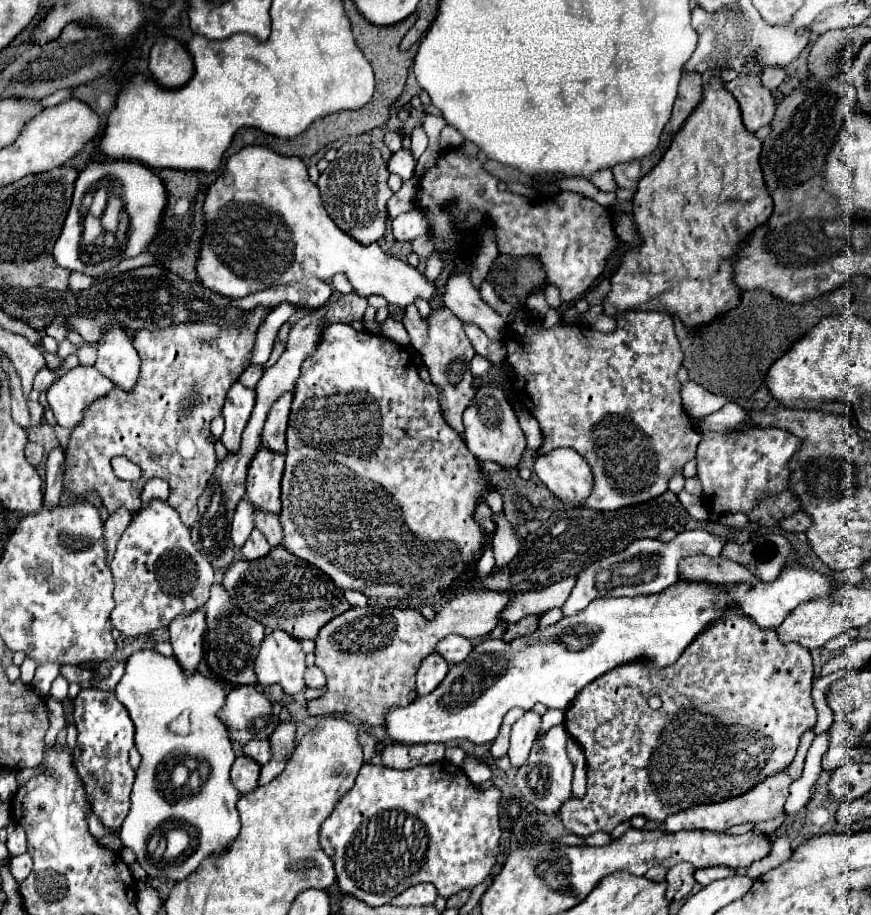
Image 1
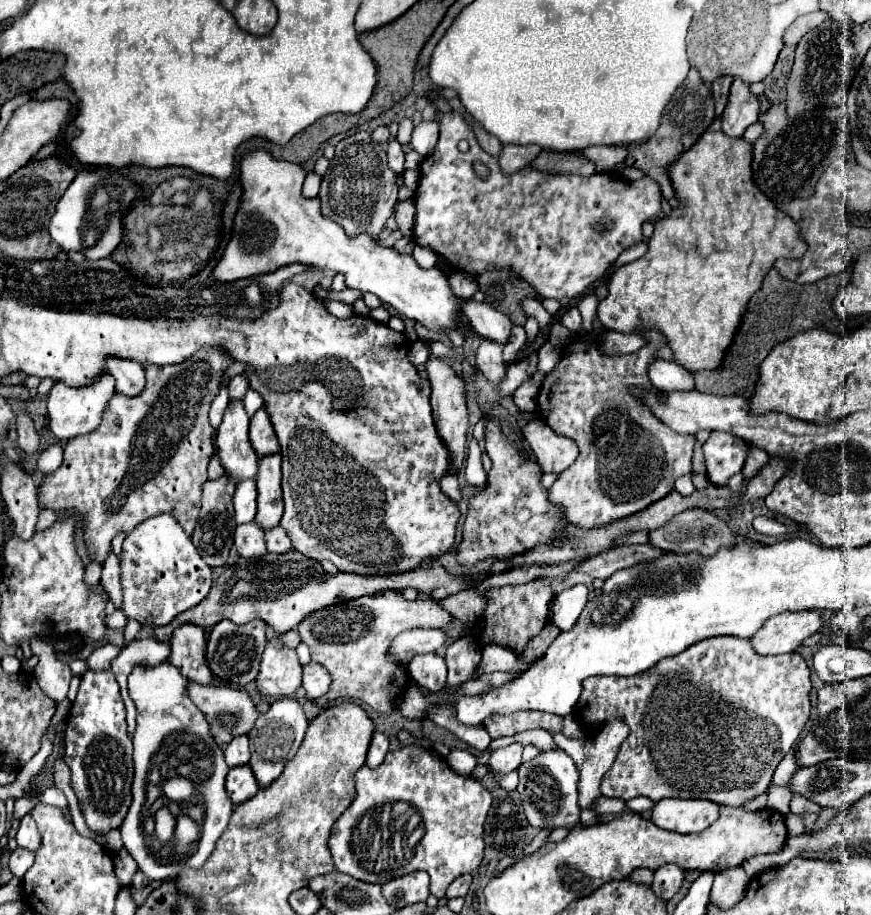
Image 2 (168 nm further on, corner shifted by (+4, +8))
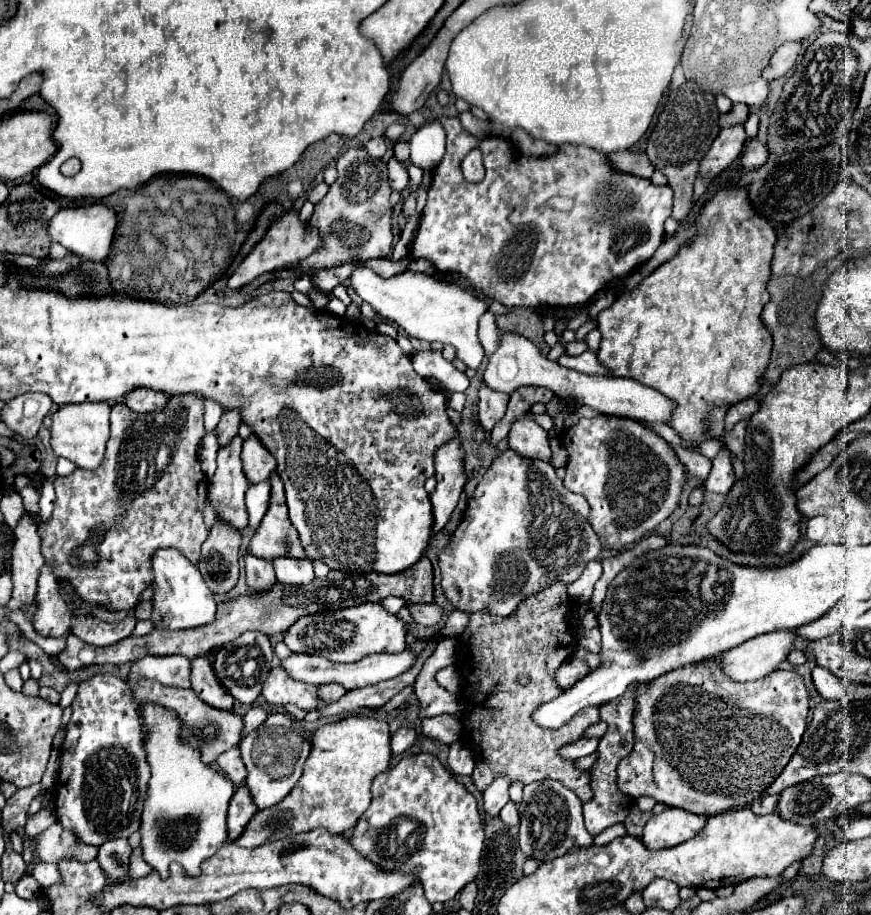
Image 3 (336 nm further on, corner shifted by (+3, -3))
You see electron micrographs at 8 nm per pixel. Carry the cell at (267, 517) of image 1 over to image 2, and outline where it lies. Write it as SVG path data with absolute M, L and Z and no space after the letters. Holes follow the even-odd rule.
M281 526L271 528L269 532L265 532L265 540L267 540L267 550L271 554L285 554L289 550L293 550L289 536L285 534L285 530Z

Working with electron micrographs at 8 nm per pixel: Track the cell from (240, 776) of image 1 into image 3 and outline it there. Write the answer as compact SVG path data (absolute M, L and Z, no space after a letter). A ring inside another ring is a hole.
M246 785L238 787L228 809L228 839L230 841L234 841L242 833L242 829L246 827L246 823L252 819L254 813L256 813L254 799L248 787Z

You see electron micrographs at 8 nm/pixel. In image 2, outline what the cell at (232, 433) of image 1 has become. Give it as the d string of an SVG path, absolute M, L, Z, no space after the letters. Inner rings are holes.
M231 402L215 436L219 460L229 478L239 484L255 478L257 454L249 442L249 416L241 402Z

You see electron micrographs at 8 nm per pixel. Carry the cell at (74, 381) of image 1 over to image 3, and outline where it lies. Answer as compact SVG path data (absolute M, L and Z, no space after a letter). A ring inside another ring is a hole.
M100 401L100 403L80 403L80 405L62 405L58 411L54 411L52 417L52 451L58 457L66 457L78 467L84 469L94 469L102 463L104 457L104 447L110 435L110 405Z

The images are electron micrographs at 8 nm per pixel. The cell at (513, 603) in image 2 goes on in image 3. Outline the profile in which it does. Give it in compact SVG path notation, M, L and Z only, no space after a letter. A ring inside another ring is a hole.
M554 581L546 591L526 597L508 617L492 615L490 611L476 611L470 615L470 623L460 637L460 673L464 675L462 697L466 701L468 695L470 701L462 719L462 741L474 753L476 769L472 779L480 791L484 791L498 773L506 773L512 781L522 783L558 779L584 803L592 799L588 771L578 771L572 761L560 759L558 749L578 741L590 725L600 721L598 707L586 707L560 729L542 729L530 719L530 713L540 703L554 699L562 691L552 675L570 659L576 647L576 637L570 629L574 605L574 599L566 593L566 585ZM522 675L530 679L528 685L518 683Z

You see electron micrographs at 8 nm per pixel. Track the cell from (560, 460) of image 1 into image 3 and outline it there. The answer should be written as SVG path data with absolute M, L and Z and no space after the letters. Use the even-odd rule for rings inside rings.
M528 415L518 419L508 433L508 447L524 457L550 461L552 449L548 443L548 433L536 425Z

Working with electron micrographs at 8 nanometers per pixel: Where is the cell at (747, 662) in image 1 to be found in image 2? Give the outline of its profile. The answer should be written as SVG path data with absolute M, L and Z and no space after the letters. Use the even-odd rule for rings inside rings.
M719 636L719 638L701 640L673 658L663 658L657 666L653 666L647 672L641 672L637 676L627 676L627 678L625 676L595 676L593 680L585 680L585 688L581 692L575 712L589 734L595 734L601 728L601 724L607 724L613 718L623 718L627 722L627 726L631 728L629 738L621 744L621 750L617 754L613 768L601 780L603 796L621 798L621 800L647 796L653 802L659 802L663 798L703 798L703 800L711 800L711 802L723 804L723 806L743 806L743 804L751 802L753 798L757 798L759 794L767 792L777 764L795 746L795 742L811 714L809 692L811 692L809 668L805 664L805 660L801 658L801 654L793 652L793 654L783 654L783 656L757 656L749 648L749 640L741 640L737 636Z

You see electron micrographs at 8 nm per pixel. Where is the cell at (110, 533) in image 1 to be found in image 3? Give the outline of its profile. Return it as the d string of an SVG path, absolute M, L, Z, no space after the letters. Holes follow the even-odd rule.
M78 615L72 618L71 632L82 639L84 643L106 647L112 643L118 643L120 639L128 637L136 625L134 617L124 617L114 623L102 623L100 619L86 615Z

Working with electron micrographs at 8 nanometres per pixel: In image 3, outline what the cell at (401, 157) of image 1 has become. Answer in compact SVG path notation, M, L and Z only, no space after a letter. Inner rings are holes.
M392 157L388 161L388 175L390 175L388 177L390 187L394 191L402 191L406 187L406 183L408 183L408 171L406 171L406 167L396 157Z

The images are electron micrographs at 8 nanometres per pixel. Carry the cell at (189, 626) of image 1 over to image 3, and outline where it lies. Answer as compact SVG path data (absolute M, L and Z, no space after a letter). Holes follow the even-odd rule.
M200 655L198 659L192 659L192 671L190 671L192 691L208 705L218 709L232 709L234 697L226 693L222 683L218 683L212 665L206 655Z

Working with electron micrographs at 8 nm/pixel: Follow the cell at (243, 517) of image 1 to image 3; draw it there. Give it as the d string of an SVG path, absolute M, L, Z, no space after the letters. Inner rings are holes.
M262 481L256 485L250 485L246 491L246 511L248 511L248 527L256 529L268 509L268 495L270 495L270 483Z

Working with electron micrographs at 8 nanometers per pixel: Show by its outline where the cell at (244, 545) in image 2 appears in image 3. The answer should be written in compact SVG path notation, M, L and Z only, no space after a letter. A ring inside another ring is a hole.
M244 555L244 563L246 563L246 581L252 593L260 593L270 589L276 583L276 575L274 575L274 567L268 559L258 559L256 555Z

